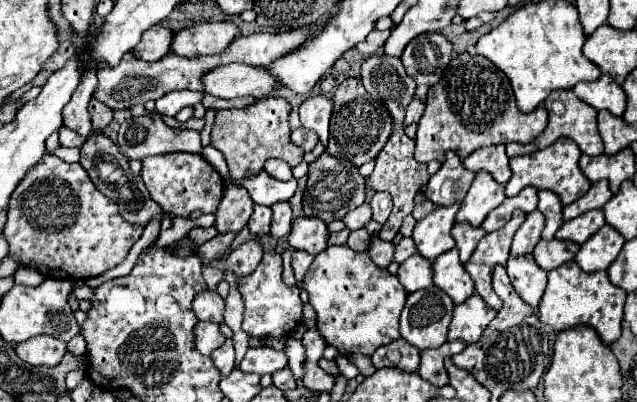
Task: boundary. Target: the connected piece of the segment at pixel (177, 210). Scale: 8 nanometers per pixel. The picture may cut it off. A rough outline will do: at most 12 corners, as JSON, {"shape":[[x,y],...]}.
{"shape":[[196,153],[144,157],[150,197],[174,217],[214,213],[218,171]]}

